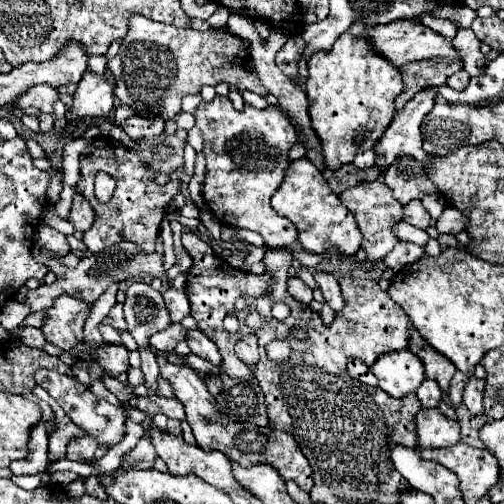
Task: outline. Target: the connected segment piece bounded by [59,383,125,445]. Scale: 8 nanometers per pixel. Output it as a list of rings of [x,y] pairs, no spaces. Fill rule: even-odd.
[[[77,383],[73,397],[59,397],[63,411],[71,421],[93,435],[99,445],[115,445],[125,435],[125,411],[103,399],[97,399],[89,387]]]

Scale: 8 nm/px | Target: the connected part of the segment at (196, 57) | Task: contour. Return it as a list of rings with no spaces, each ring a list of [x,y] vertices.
[[[133,15],[129,19],[129,33],[121,43],[121,49],[115,59],[107,61],[107,69],[115,75],[115,99],[119,99],[123,105],[133,107],[137,111],[137,117],[161,117],[165,123],[173,119],[181,111],[181,99],[185,95],[197,93],[203,85],[217,85],[217,83],[229,83],[239,87],[239,91],[253,91],[259,95],[267,95],[265,87],[261,85],[257,73],[253,71],[249,59],[245,61],[239,55],[241,41],[231,34],[213,31],[193,31],[191,28],[169,27],[165,23],[157,23],[139,15]]]

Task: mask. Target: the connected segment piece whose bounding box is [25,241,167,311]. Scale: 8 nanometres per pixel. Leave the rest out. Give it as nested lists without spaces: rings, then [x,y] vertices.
[[[121,241],[117,245],[107,247],[99,255],[89,255],[89,257],[81,259],[81,263],[75,269],[69,269],[69,267],[65,267],[63,263],[59,263],[55,259],[49,259],[47,263],[49,263],[49,269],[57,275],[57,281],[53,285],[43,285],[43,287],[37,287],[37,289],[29,291],[25,303],[31,307],[31,311],[49,309],[53,305],[53,301],[59,295],[63,295],[63,293],[77,295],[77,297],[85,299],[87,303],[93,303],[113,283],[133,281],[133,277],[167,279],[167,275],[165,275],[165,255],[161,255],[161,253],[141,255],[141,251],[137,251],[137,245],[135,243],[129,243],[129,241]]]

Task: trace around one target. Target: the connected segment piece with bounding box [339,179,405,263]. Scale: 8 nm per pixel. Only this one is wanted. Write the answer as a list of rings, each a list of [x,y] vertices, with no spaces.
[[[363,181],[355,187],[349,187],[345,189],[341,195],[341,201],[345,203],[345,207],[349,207],[349,211],[353,211],[355,219],[357,219],[357,225],[363,233],[363,251],[367,253],[367,261],[371,263],[377,263],[381,261],[395,245],[397,245],[397,235],[395,235],[395,225],[399,225],[403,221],[403,209],[405,205],[397,203],[397,199],[393,199],[393,191],[389,191],[389,187],[385,187],[383,181]]]

